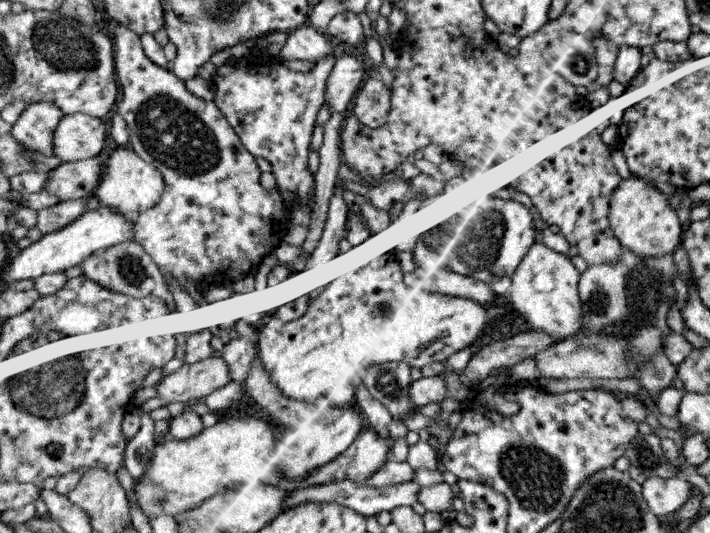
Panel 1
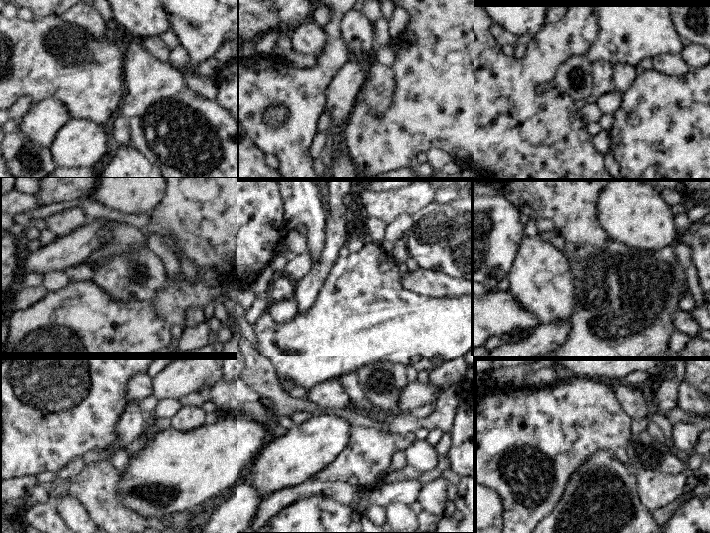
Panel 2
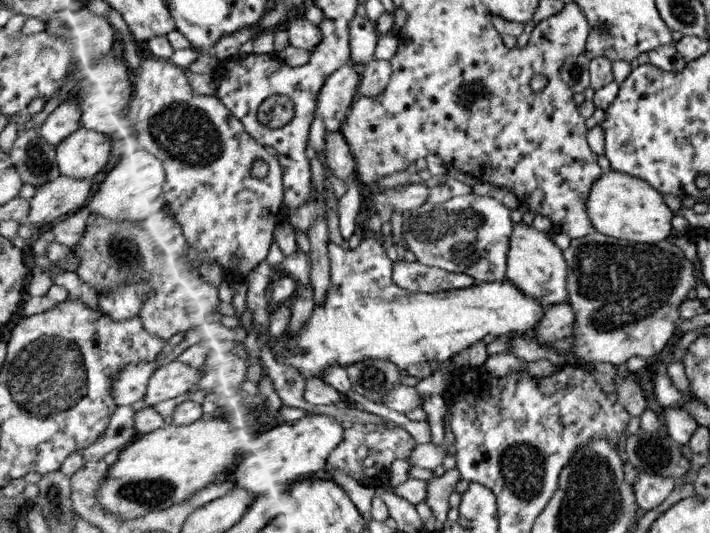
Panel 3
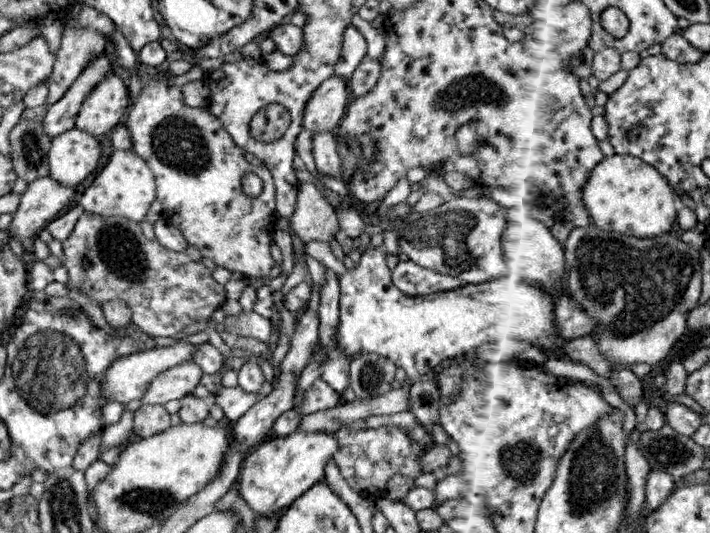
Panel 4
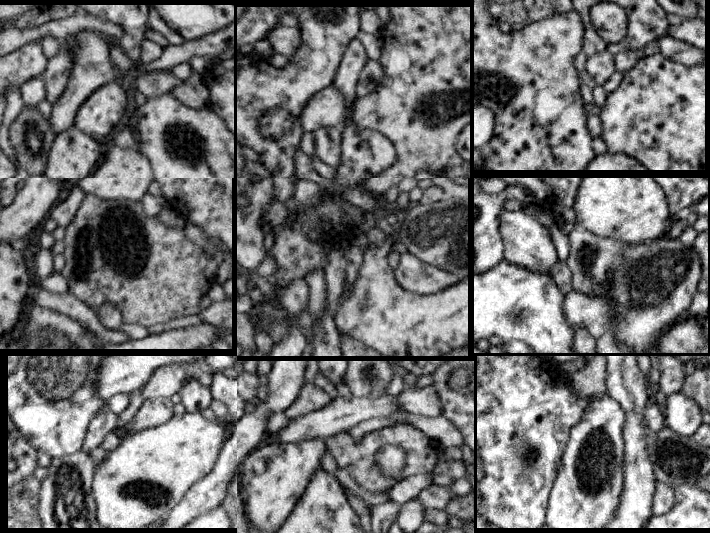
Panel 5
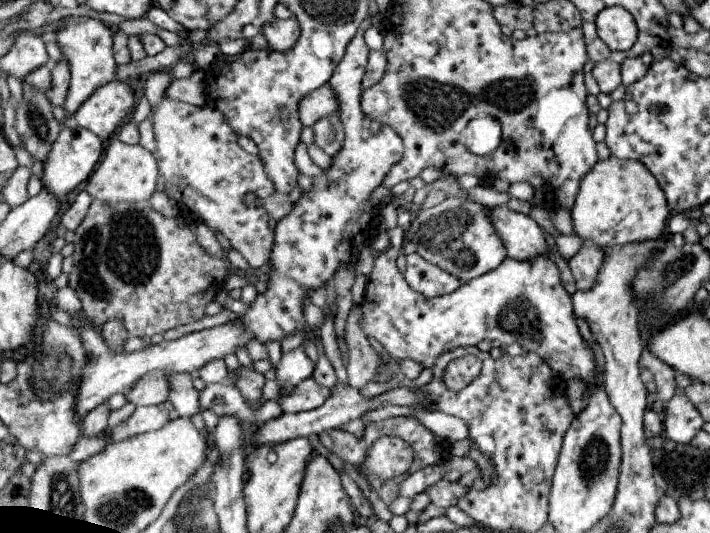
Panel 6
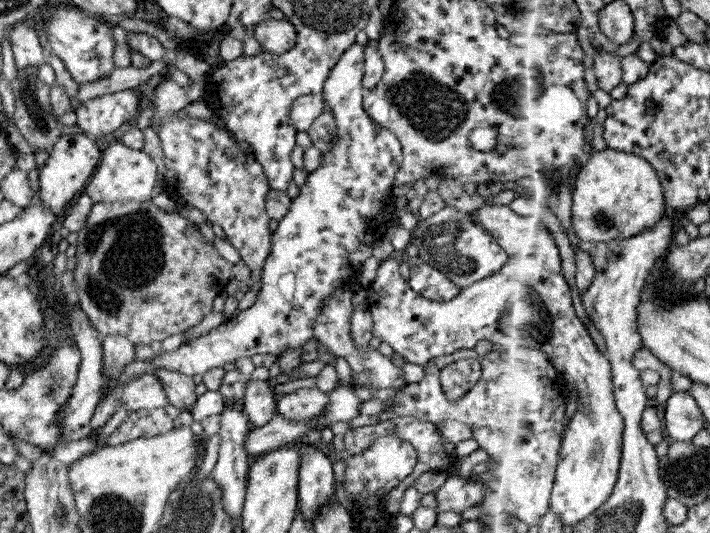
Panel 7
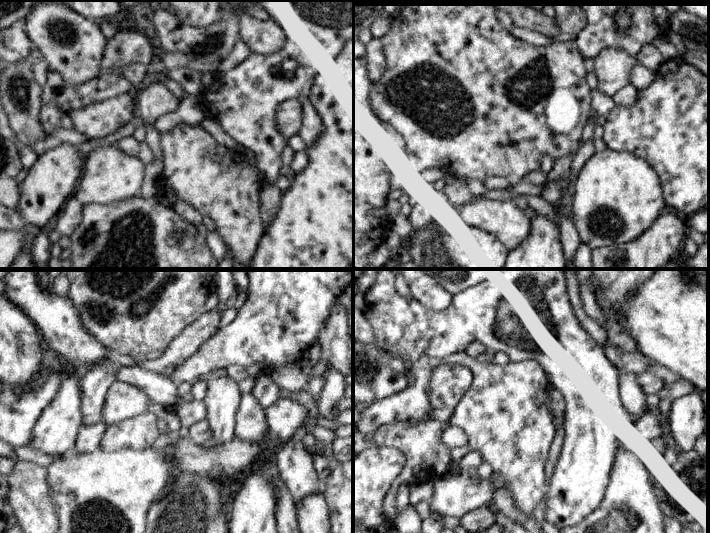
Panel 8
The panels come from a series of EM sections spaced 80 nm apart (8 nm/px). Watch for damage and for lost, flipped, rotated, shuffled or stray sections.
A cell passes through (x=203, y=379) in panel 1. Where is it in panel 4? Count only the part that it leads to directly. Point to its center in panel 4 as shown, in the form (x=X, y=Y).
(x=178, y=382)

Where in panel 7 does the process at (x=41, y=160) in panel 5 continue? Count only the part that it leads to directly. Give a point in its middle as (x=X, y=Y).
(x=35, y=118)

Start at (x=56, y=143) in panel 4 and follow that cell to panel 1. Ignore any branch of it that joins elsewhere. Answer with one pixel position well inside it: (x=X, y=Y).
(x=81, y=136)

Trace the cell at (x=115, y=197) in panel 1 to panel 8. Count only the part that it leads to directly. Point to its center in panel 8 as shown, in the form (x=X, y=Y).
(x=111, y=176)

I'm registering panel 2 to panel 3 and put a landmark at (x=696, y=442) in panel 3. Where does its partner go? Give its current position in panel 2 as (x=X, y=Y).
(x=701, y=447)

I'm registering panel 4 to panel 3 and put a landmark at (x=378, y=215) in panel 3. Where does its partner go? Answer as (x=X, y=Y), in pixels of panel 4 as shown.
(x=372, y=225)

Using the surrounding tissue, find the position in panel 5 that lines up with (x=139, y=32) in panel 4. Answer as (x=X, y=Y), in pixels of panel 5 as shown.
(x=136, y=32)

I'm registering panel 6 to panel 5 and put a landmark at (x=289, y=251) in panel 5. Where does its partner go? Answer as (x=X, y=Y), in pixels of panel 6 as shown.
(x=295, y=251)

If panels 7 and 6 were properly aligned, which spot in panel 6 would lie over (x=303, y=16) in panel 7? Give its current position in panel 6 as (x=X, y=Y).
(x=303, y=12)

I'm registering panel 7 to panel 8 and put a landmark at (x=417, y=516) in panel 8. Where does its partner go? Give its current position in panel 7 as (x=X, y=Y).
(x=430, y=509)

